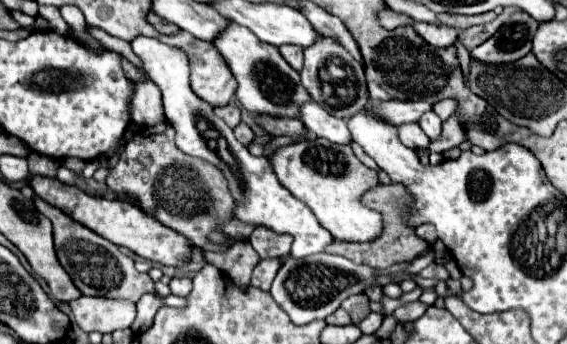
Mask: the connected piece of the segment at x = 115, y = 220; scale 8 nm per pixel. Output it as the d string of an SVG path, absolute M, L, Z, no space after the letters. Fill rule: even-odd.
M31 174L29 186L45 202L61 208L73 220L81 222L89 230L93 230L99 236L107 238L109 242L133 250L141 258L147 258L147 260L157 262L157 264L167 264L167 266L179 266L179 264L183 264L183 262L189 260L191 246L189 246L189 242L187 242L185 236L181 236L175 230L163 226L157 218L145 214L141 208L129 206L129 202L107 200L107 198L99 198L99 196L89 196L89 194L85 194L77 186L69 186L69 184L59 182L57 178L47 178L47 176L37 176L37 174Z

